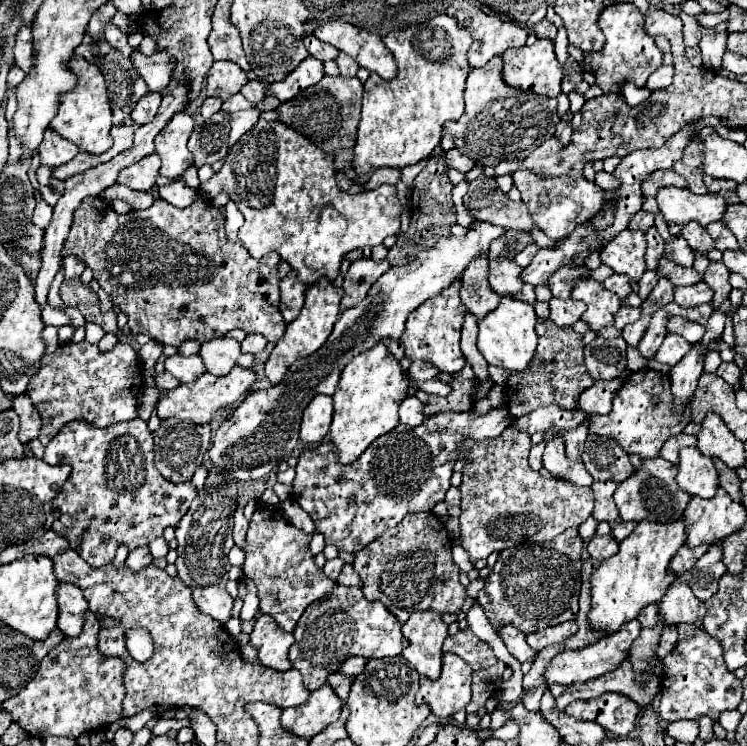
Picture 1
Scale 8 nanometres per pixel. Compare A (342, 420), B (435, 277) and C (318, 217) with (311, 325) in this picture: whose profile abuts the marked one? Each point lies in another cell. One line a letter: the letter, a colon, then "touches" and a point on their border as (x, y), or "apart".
A: apart
B: touches (312, 353)
C: touches (319, 278)

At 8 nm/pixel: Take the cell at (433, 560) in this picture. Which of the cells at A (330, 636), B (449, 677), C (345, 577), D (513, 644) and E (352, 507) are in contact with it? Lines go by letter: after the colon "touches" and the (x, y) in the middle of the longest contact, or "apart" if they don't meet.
A: touches (383, 605)
B: apart
C: touches (358, 574)
D: apart
E: touches (391, 527)

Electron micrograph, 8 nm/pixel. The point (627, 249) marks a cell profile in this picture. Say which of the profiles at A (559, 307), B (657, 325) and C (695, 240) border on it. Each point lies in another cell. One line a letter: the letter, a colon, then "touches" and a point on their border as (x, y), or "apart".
A: apart
B: apart
C: apart

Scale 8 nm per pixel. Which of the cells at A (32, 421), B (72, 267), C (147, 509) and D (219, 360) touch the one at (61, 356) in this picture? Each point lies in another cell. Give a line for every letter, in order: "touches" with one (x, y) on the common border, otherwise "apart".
A: touches (37, 411)
B: apart
C: touches (90, 424)
D: apart

